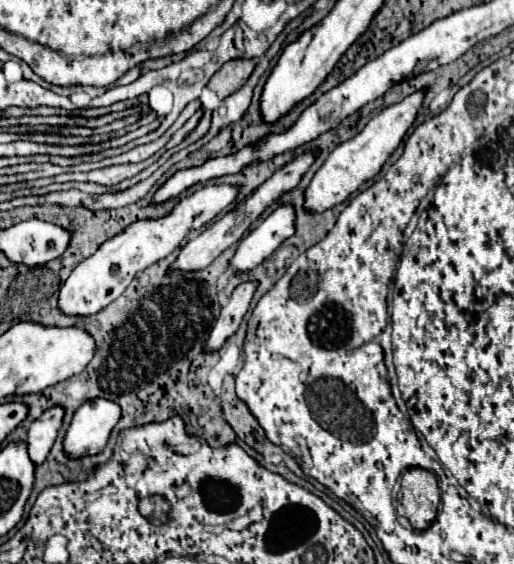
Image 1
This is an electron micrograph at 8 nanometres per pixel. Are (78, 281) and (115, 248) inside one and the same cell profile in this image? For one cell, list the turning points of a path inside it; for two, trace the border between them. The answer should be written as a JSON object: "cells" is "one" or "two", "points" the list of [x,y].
{"cells":"one","points":[[100,265]]}

